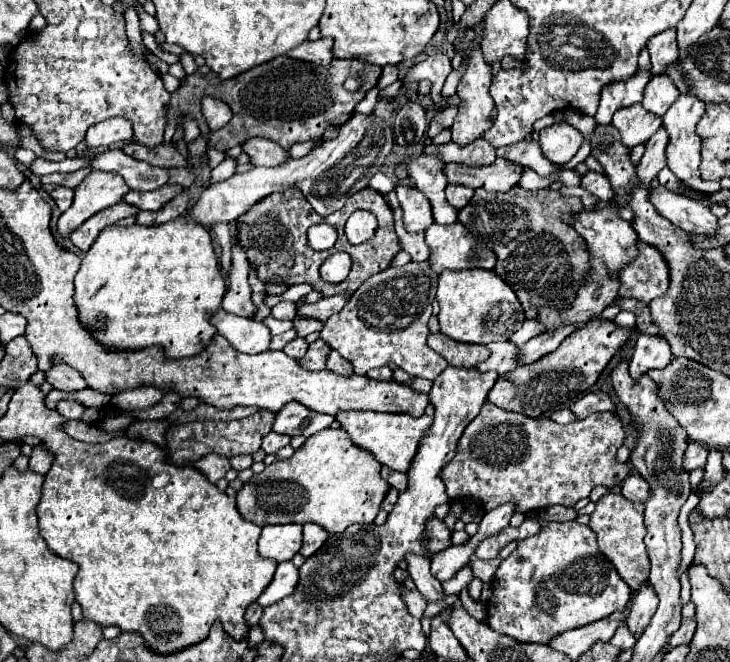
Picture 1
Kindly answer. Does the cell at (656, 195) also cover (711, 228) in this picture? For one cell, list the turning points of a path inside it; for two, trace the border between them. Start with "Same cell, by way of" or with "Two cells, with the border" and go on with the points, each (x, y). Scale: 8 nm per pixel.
Same cell, by way of (696, 211), (708, 226)

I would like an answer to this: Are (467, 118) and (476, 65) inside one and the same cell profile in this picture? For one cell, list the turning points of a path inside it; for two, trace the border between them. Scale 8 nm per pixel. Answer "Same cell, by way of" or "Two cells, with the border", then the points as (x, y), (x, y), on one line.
Same cell, by way of (475, 93)

